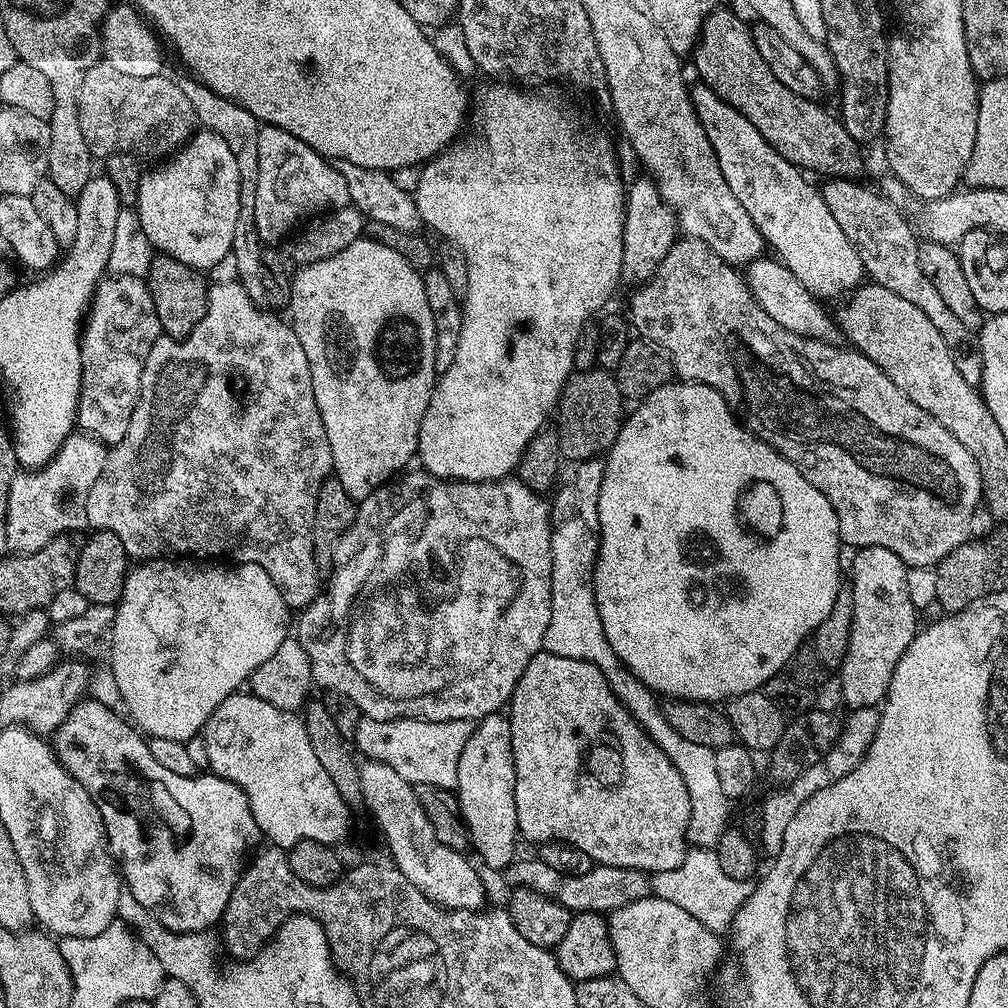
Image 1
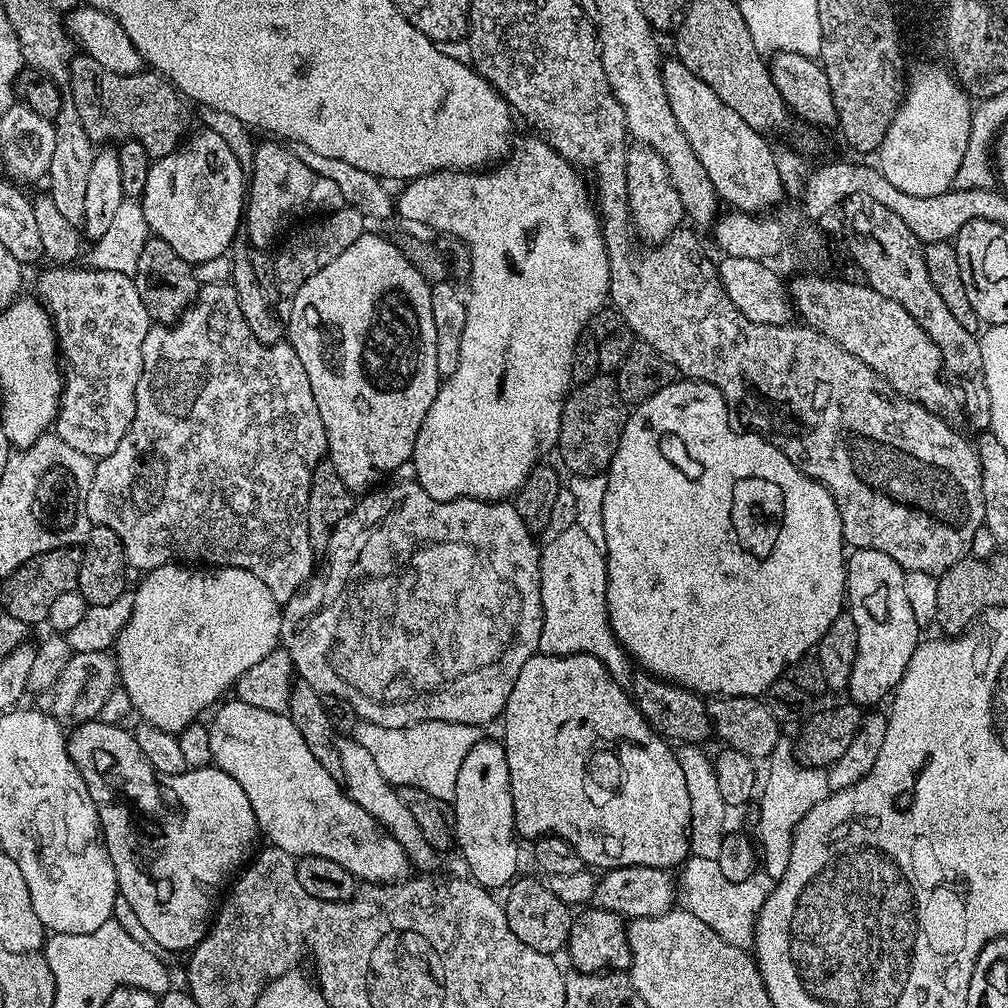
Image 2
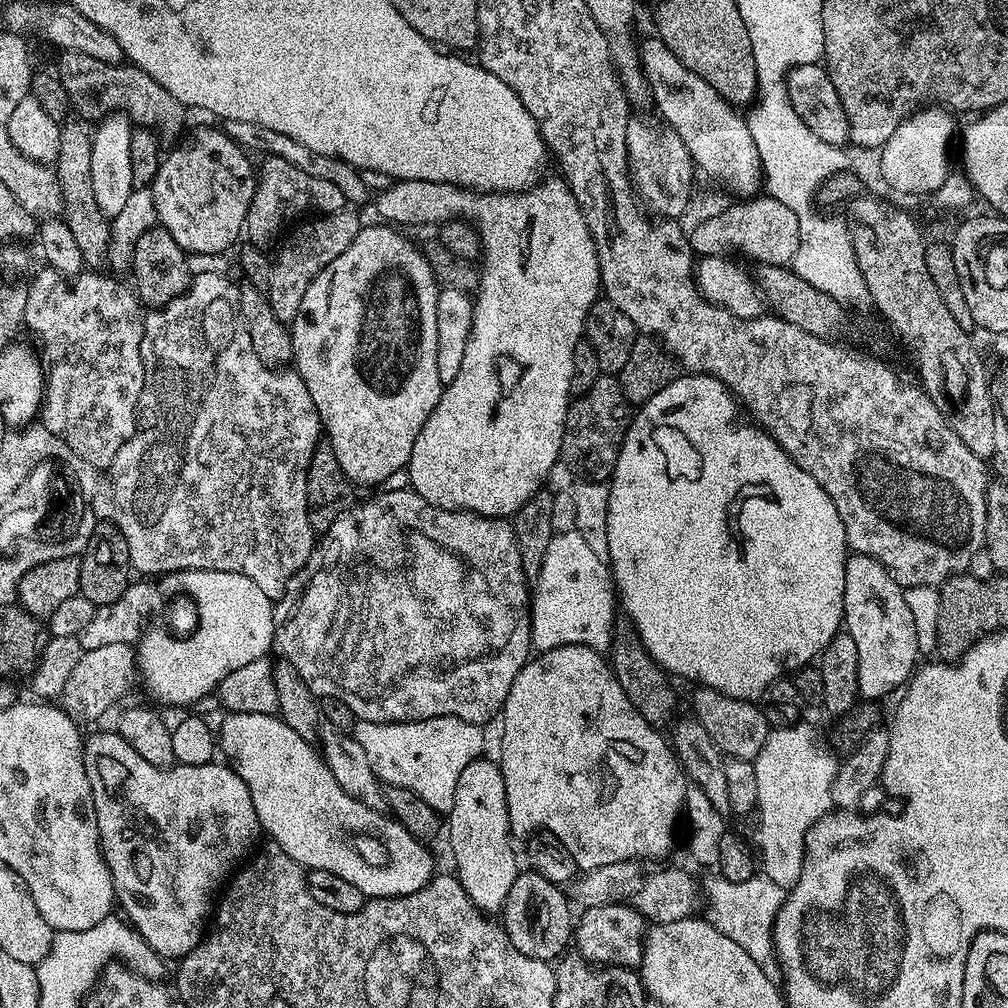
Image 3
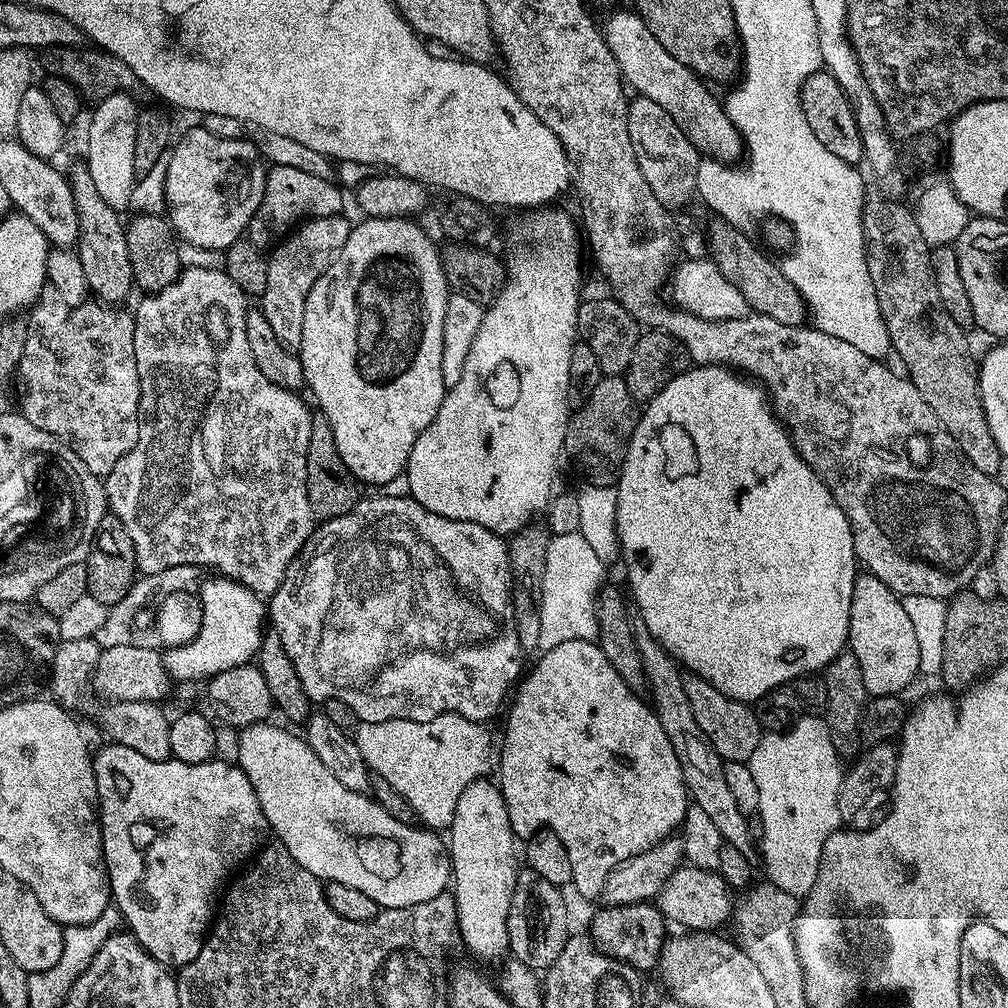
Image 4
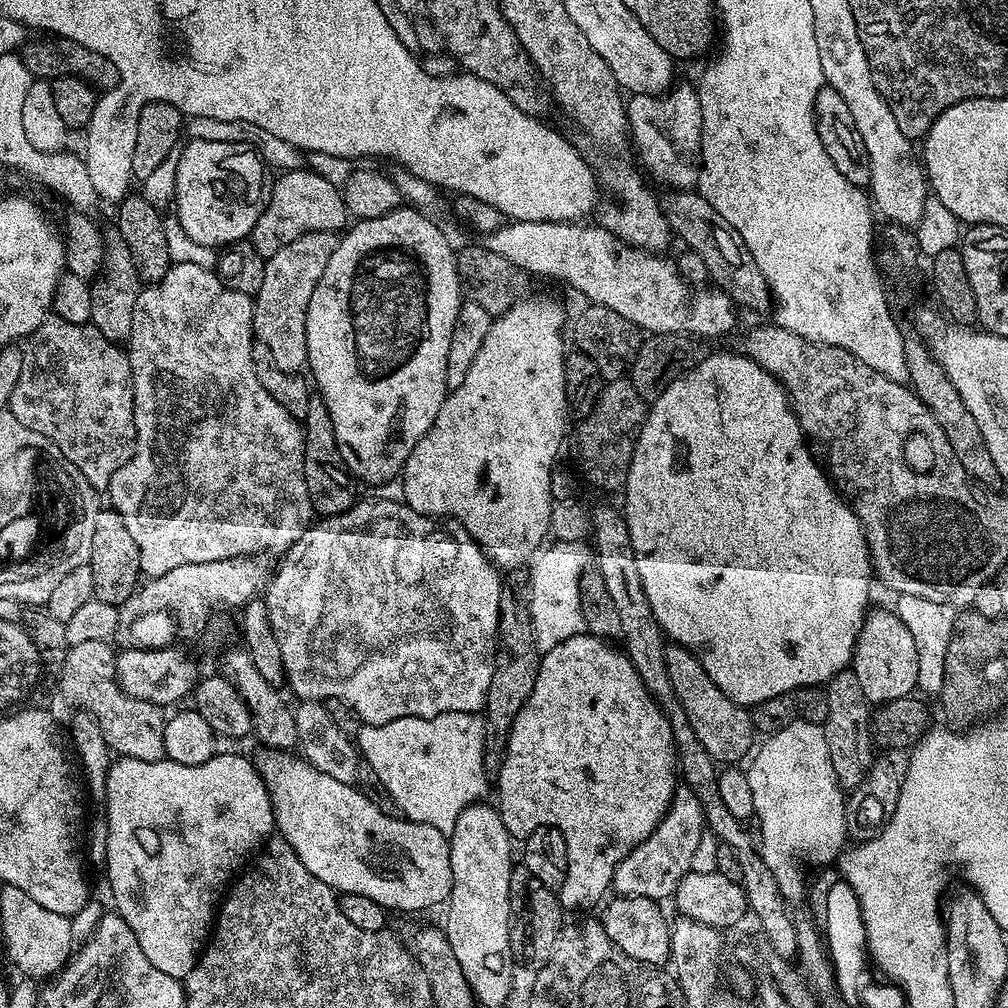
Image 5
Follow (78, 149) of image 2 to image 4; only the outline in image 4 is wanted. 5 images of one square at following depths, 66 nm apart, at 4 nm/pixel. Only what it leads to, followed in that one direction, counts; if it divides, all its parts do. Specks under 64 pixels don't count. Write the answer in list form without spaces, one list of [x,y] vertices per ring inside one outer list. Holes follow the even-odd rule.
[[[80,162],[72,169],[67,169],[67,180],[70,190],[73,192],[74,206],[77,207],[78,226],[80,235],[78,239],[78,255],[82,262],[82,271],[86,274],[88,291],[99,303],[105,306],[120,306],[131,292],[134,292],[132,267],[130,266],[130,254],[126,250],[126,228],[120,224],[121,213],[115,208],[106,206],[106,201],[98,194],[94,187],[94,178],[90,178],[90,170],[87,163]]]

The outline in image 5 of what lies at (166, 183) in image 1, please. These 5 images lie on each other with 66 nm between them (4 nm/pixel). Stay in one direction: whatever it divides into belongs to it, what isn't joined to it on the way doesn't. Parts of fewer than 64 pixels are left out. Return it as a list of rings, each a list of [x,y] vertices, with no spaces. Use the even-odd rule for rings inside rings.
[[[189,139],[187,143],[181,147],[181,158],[178,159],[174,199],[174,216],[180,220],[183,230],[194,242],[215,250],[251,237],[252,228],[258,222],[266,203],[266,165],[256,149],[250,144],[238,142],[202,142]]]

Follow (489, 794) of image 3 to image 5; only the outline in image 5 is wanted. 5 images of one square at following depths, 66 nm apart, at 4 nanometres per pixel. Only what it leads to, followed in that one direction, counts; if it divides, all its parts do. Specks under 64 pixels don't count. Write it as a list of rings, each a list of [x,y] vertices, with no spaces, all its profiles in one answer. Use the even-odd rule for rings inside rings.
[[[477,802],[471,804],[466,810],[462,810],[460,815],[460,821],[454,826],[452,835],[450,837],[450,843],[452,846],[452,894],[450,897],[450,905],[452,909],[448,912],[448,921],[442,924],[442,929],[445,936],[448,937],[451,947],[454,950],[454,958],[458,958],[458,962],[462,966],[462,972],[464,977],[468,979],[468,984],[475,990],[477,997],[481,1000],[481,1003],[486,1004],[504,1004],[508,1000],[508,960],[510,961],[510,945],[508,943],[508,925],[510,923],[510,917],[508,914],[508,878],[510,875],[510,863],[508,864],[508,843],[510,843],[510,837],[506,826],[502,826],[500,821],[499,811],[494,810],[485,802]]]

